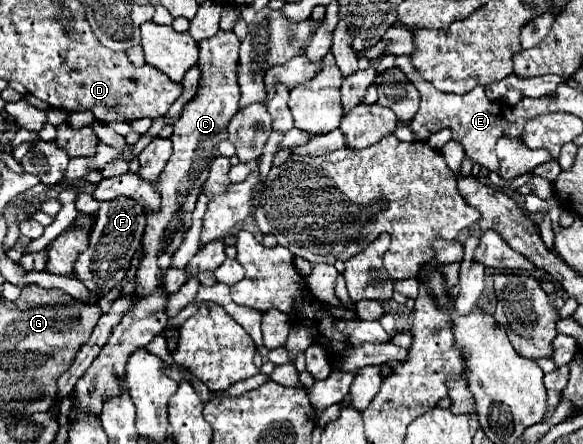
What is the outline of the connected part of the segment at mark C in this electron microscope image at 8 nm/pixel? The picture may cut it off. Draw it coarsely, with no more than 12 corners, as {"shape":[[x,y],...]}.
{"shape":[[234,31],[200,41],[200,83],[146,211],[138,301],[78,379],[84,411],[124,391],[168,323],[164,275],[238,113]]}

